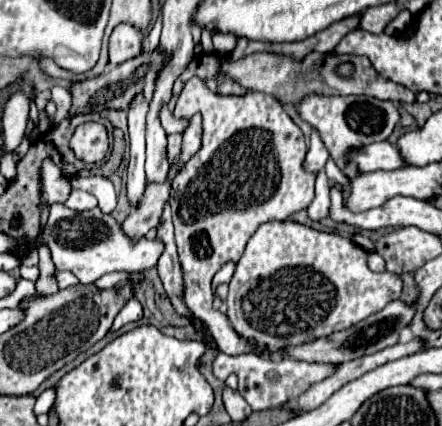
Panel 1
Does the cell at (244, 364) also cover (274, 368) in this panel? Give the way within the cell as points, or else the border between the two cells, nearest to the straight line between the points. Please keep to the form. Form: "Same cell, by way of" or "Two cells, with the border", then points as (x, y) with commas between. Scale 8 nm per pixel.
Same cell, by way of (259, 365)

